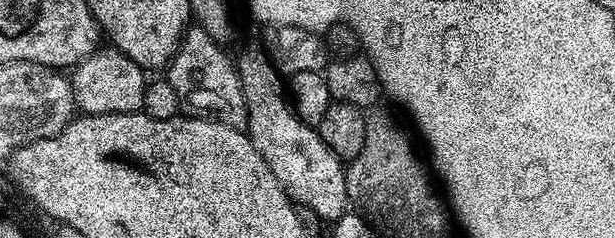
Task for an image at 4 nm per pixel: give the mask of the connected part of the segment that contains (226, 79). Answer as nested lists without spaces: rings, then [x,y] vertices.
[[[194,29],[189,31],[178,57],[169,67],[168,80],[176,88],[179,99],[194,109],[191,111],[219,122],[227,122],[229,126],[245,127],[248,91],[242,84],[239,67],[205,30]]]

